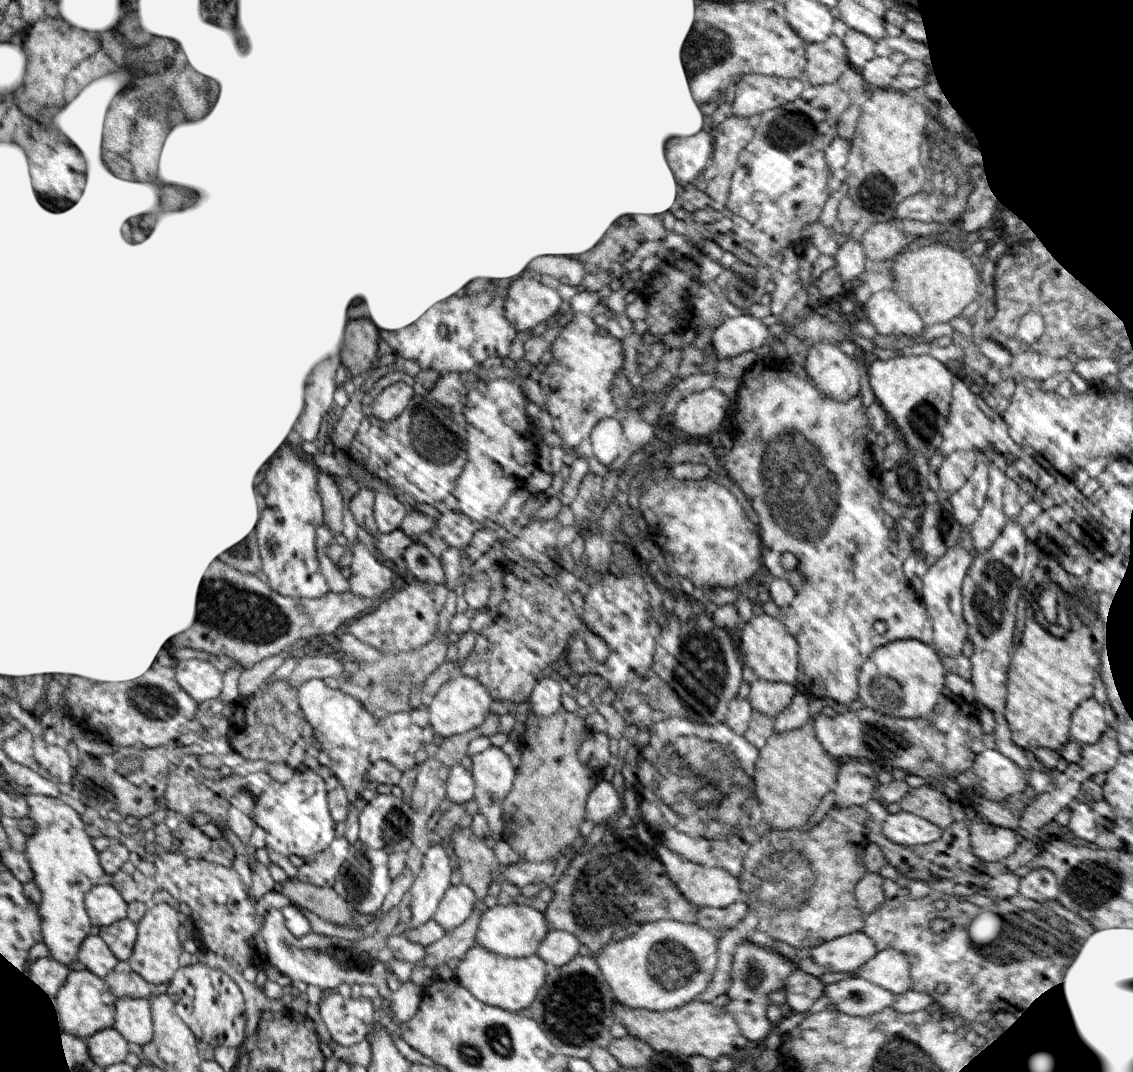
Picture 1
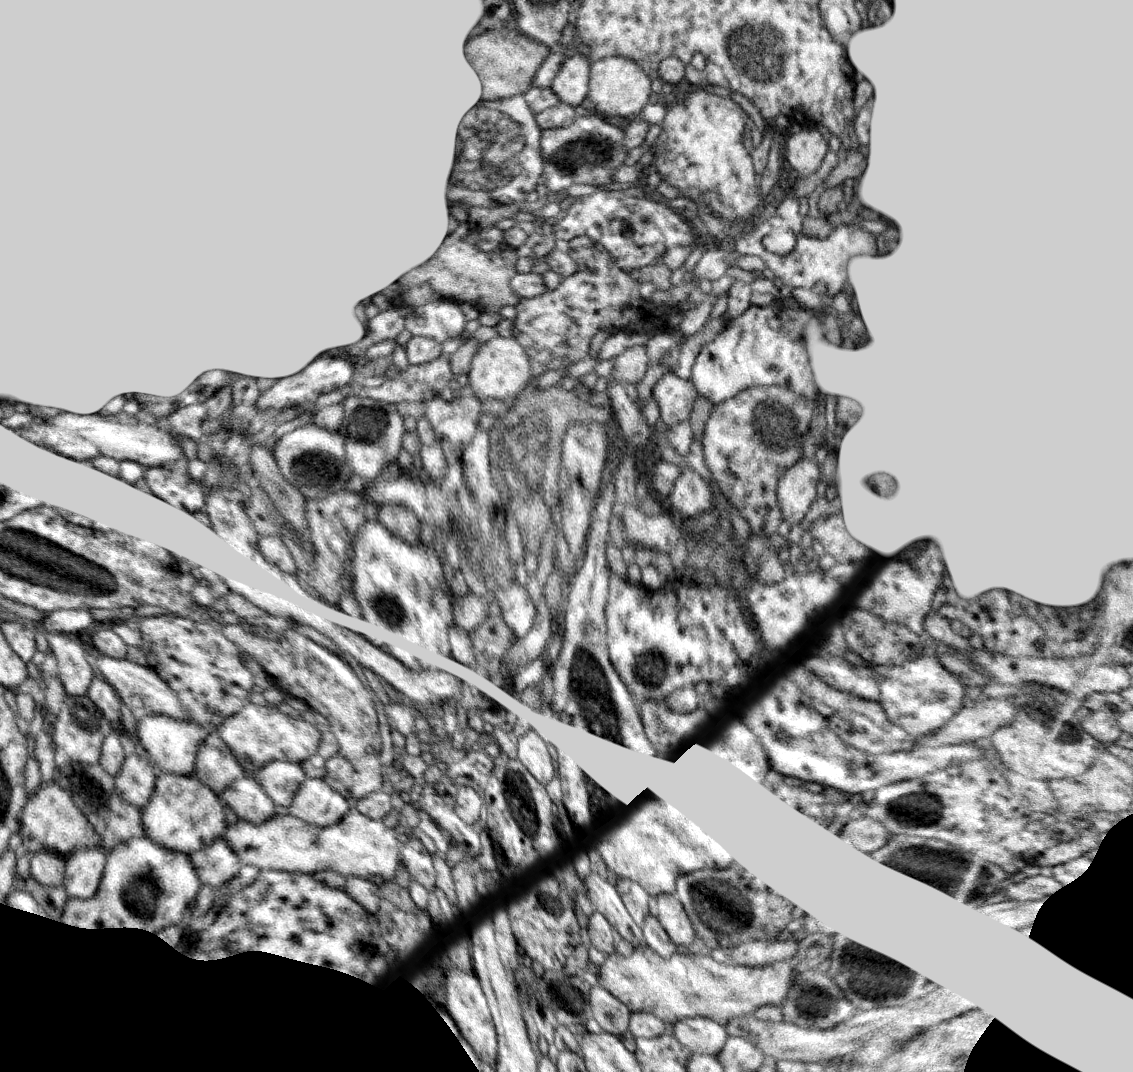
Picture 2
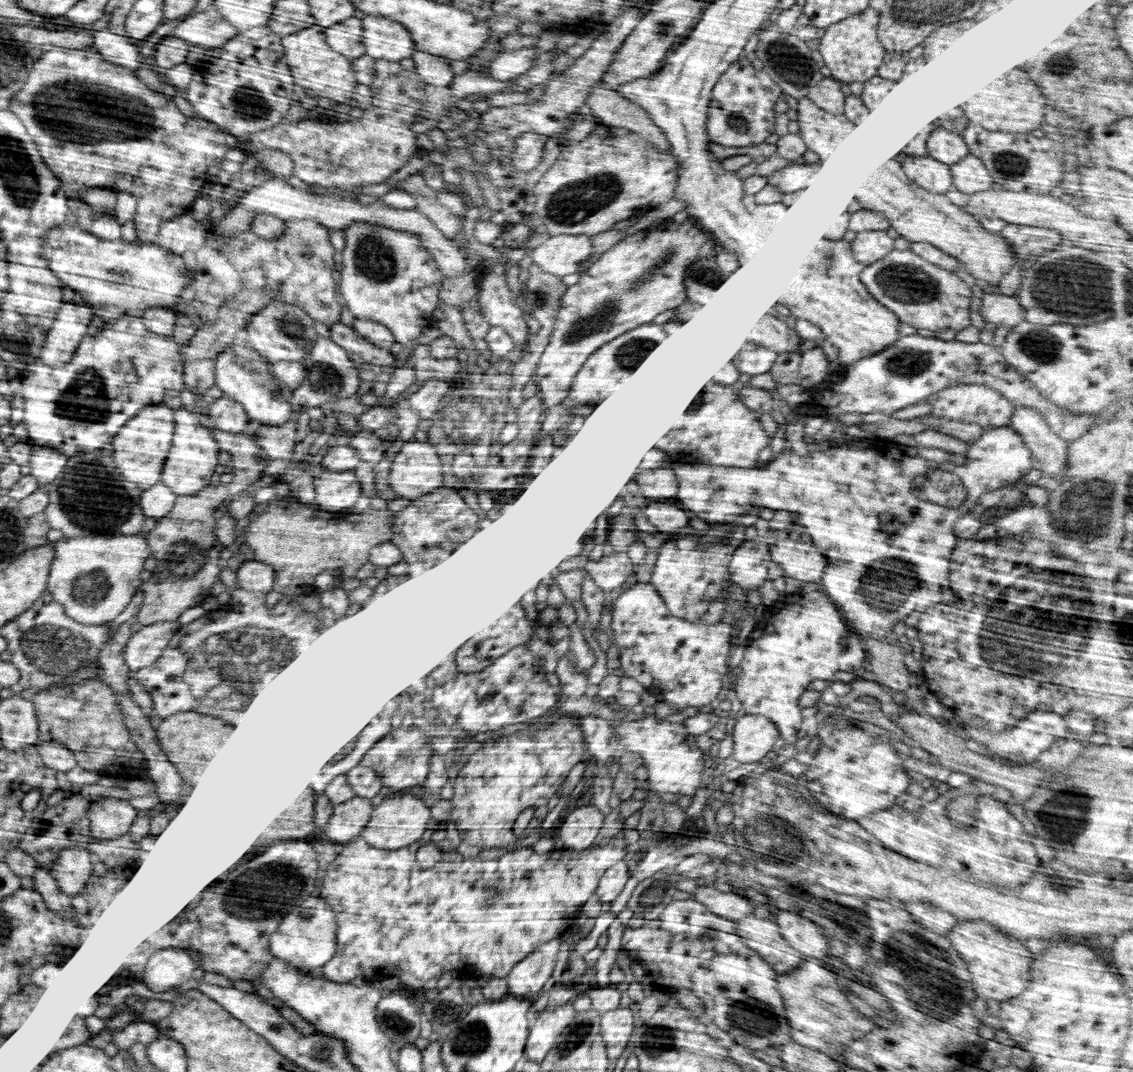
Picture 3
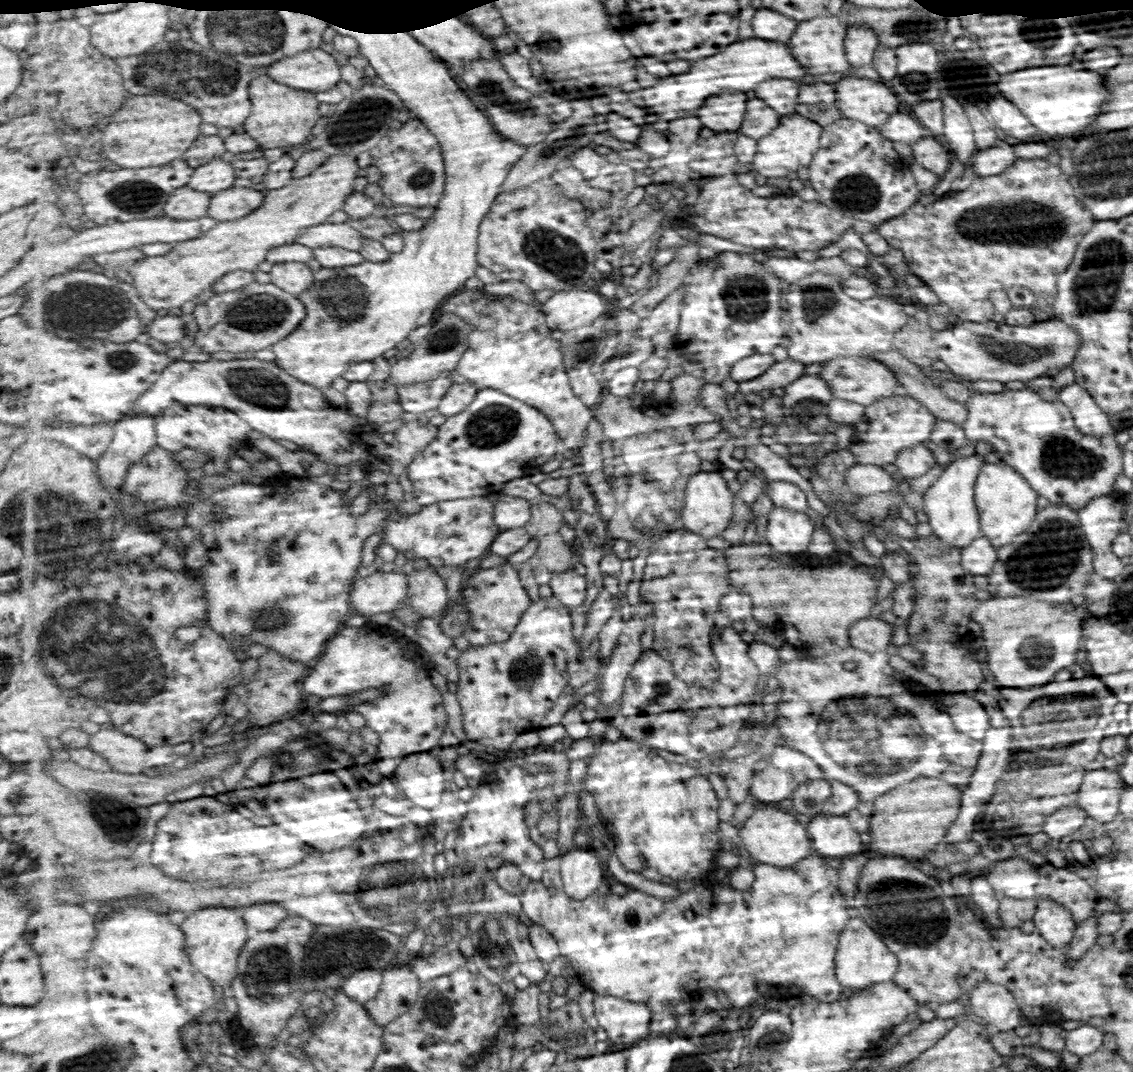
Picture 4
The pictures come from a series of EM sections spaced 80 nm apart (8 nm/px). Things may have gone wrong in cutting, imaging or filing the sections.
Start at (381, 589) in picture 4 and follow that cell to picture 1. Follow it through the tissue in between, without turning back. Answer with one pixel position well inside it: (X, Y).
(359, 344)

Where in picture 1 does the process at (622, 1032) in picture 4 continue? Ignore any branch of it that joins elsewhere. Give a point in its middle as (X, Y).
(836, 372)

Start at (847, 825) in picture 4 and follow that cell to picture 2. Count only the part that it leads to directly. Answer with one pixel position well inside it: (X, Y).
(570, 84)

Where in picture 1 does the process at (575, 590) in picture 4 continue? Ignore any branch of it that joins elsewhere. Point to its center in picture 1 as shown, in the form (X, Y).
(455, 528)

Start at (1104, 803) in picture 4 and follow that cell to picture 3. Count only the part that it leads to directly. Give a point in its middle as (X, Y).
(16, 717)

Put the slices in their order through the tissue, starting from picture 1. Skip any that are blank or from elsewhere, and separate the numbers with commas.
1, 2, 3, 4

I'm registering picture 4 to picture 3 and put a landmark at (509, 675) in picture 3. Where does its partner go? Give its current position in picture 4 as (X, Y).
(663, 695)

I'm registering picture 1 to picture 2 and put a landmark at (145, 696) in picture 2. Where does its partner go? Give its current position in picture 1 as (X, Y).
(172, 1048)

